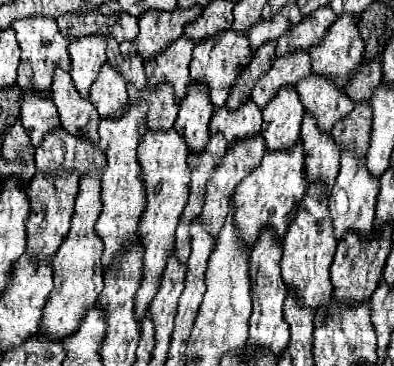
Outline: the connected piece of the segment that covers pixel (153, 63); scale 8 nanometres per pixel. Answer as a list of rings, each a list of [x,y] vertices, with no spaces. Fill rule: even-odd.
[[[181,37],[173,45],[169,45],[159,57],[145,63],[145,77],[147,87],[155,89],[159,83],[173,85],[177,103],[185,97],[187,85],[189,85],[189,63],[193,53],[193,43],[187,37]]]

